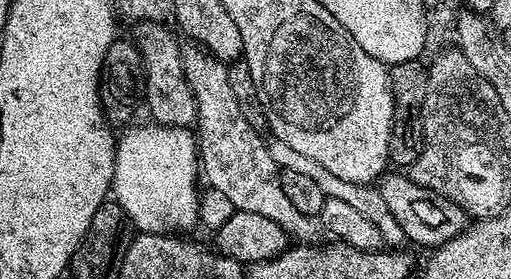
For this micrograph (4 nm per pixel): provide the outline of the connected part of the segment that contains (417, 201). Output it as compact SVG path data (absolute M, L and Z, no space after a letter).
M392 170L380 177L378 187L382 194L382 202L394 214L394 222L402 226L405 241L413 240L416 244L421 244L427 250L441 248L452 238L458 238L470 223L468 213L464 212L450 198L442 198L442 194L434 194L426 186L418 186L418 182L412 180L411 175L402 173L400 170Z

